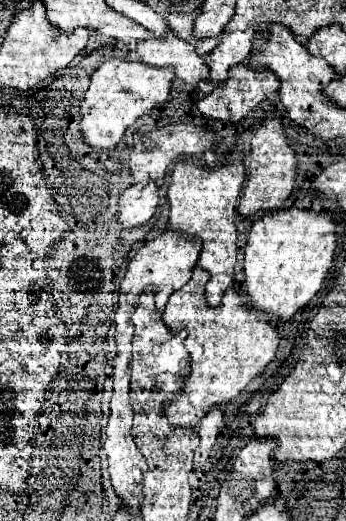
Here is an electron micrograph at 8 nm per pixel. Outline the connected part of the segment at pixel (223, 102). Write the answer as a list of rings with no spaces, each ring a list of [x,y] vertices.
[[[245,60],[232,66],[229,70],[227,81],[223,85],[217,85],[213,93],[205,95],[197,103],[197,107],[209,119],[219,119],[219,121],[225,121],[225,123],[237,123],[249,111],[253,111],[263,99],[267,99],[267,95],[277,93],[277,89],[279,89],[279,83],[277,83],[277,77],[271,70],[252,69],[249,61]]]

